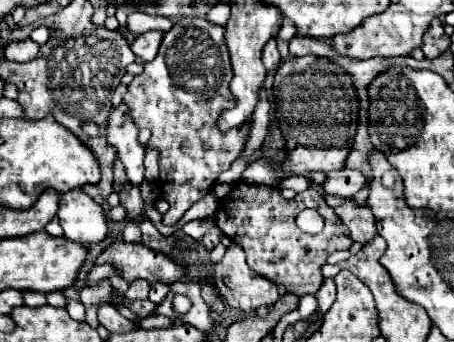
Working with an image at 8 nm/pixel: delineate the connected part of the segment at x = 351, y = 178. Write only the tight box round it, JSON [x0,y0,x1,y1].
[322,169,370,197]

